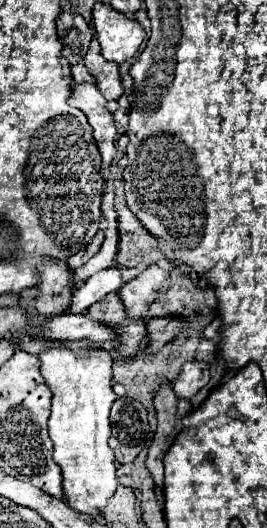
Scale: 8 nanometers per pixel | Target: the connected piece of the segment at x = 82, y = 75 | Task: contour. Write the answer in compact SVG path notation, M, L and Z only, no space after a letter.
M79 62L77 66L73 66L71 72L73 72L73 80L75 80L75 84L85 84L85 82L95 84L95 78L89 76L89 72L87 72L87 68L85 68L83 62Z

